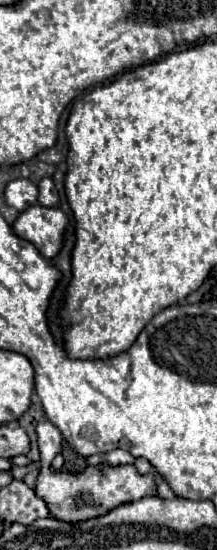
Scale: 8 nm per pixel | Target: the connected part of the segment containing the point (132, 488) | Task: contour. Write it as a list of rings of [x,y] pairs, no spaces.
[[[42,420],[36,426],[36,434],[38,434],[40,456],[42,456],[42,468],[40,468],[40,476],[36,482],[36,494],[44,496],[44,500],[48,500],[48,506],[52,508],[54,518],[68,520],[68,522],[88,520],[88,518],[100,516],[100,514],[104,514],[104,512],[108,512],[120,504],[134,502],[134,500],[140,500],[144,496],[156,494],[154,474],[142,476],[142,474],[138,474],[138,470],[134,466],[118,466],[118,468],[88,466],[84,470],[84,474],[78,474],[78,476],[68,474],[68,472],[50,472],[50,462],[52,462],[54,454],[58,454],[62,450],[62,434],[48,420]]]

